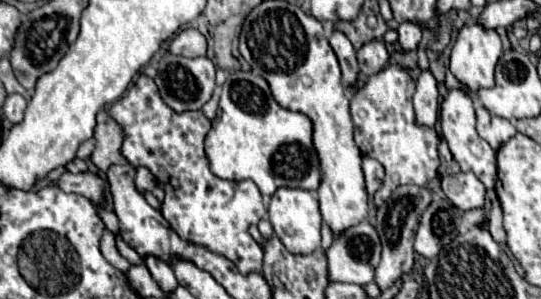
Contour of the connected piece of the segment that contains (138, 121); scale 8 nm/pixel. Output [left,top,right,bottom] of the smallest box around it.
[107,73,267,275]

